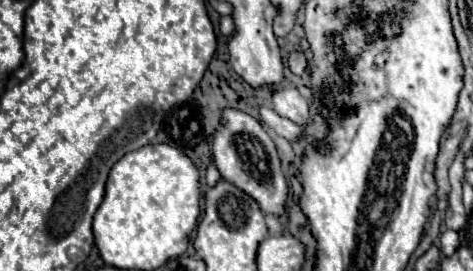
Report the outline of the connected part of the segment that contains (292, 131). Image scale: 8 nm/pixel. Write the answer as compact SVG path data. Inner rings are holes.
M261 105L261 107L259 107L259 117L261 117L261 121L263 121L263 123L267 123L267 125L277 133L277 135L285 137L287 141L297 139L297 137L299 137L299 133L301 133L301 129L299 129L293 121L289 121L289 119L285 119L285 117L281 117L279 113L275 113L273 109L269 109L269 107L265 107L265 105Z

